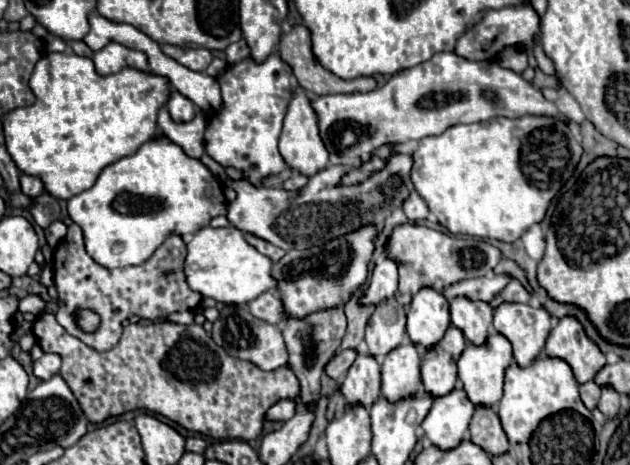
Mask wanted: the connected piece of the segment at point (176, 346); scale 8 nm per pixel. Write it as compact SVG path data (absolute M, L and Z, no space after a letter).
M42 312L32 332L44 352L56 352L62 358L60 376L70 386L72 394L80 402L82 410L88 414L88 420L98 424L108 416L118 416L128 410L152 410L166 416L168 420L184 426L186 430L200 432L216 440L254 440L262 432L266 410L278 400L296 400L300 396L300 382L294 372L284 366L274 372L264 372L248 360L230 356L214 338L198 324L180 326L172 322L150 322L150 324L128 324L116 348L108 352L96 352L78 338L72 338L54 318L54 314Z

